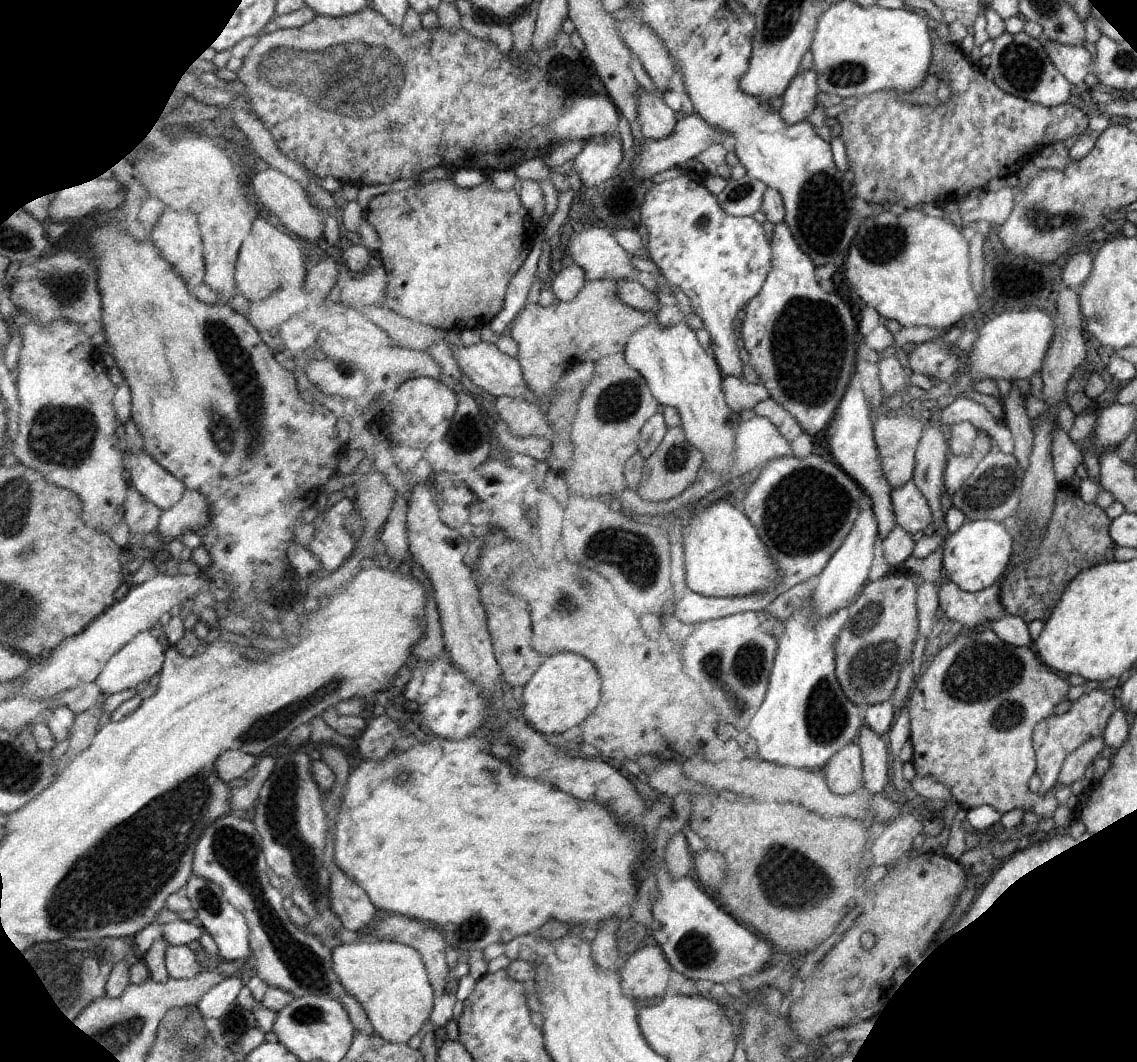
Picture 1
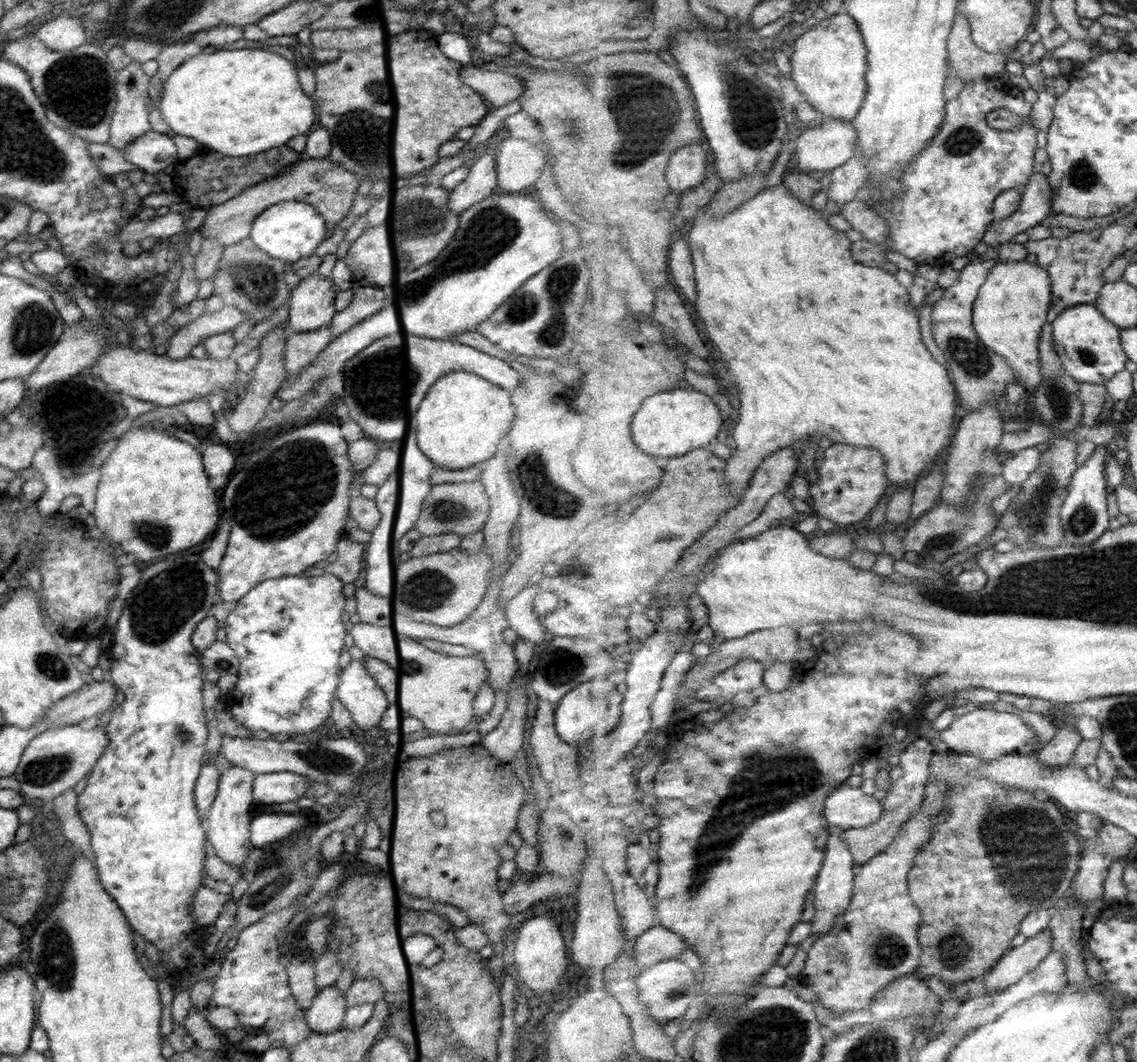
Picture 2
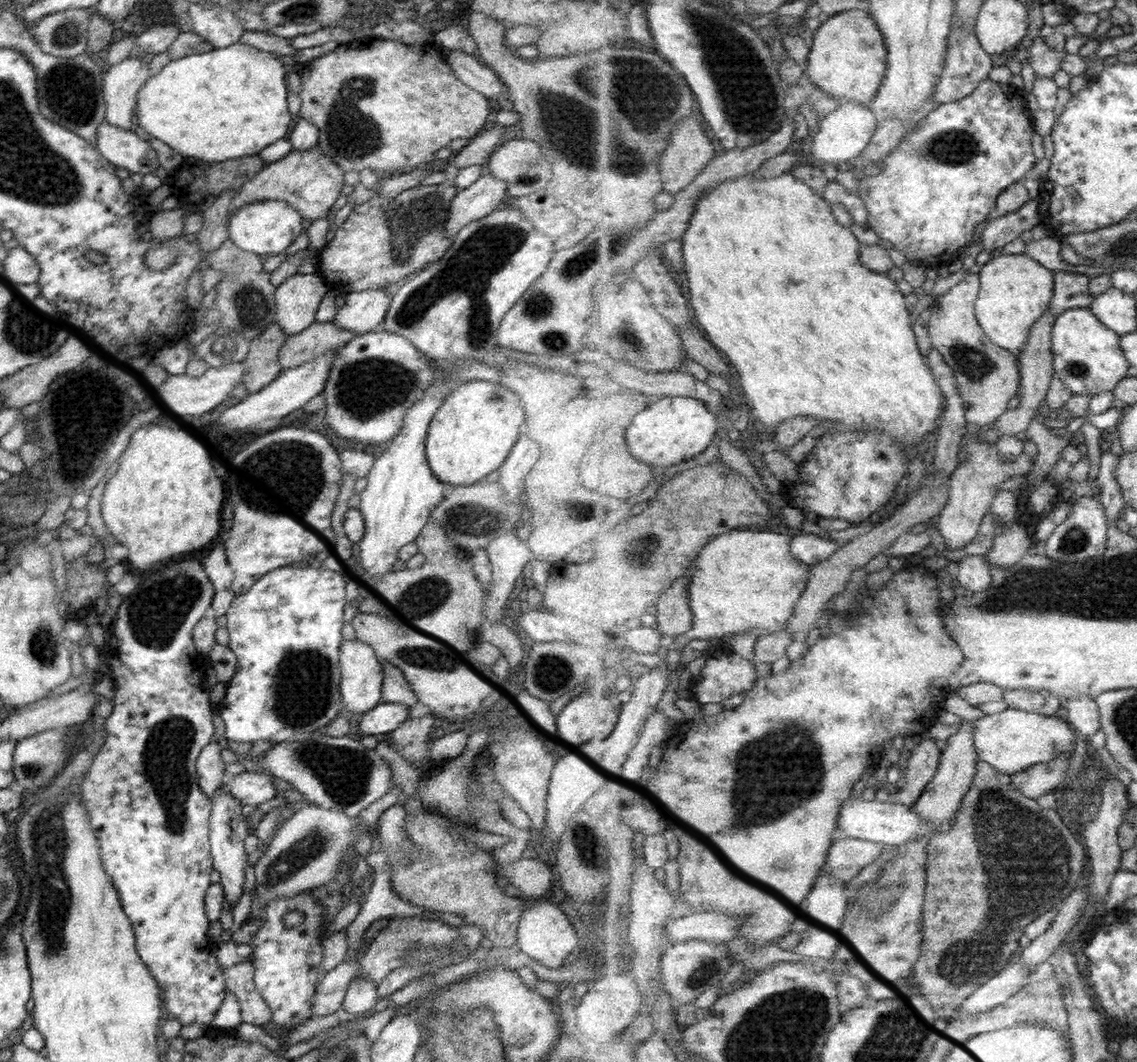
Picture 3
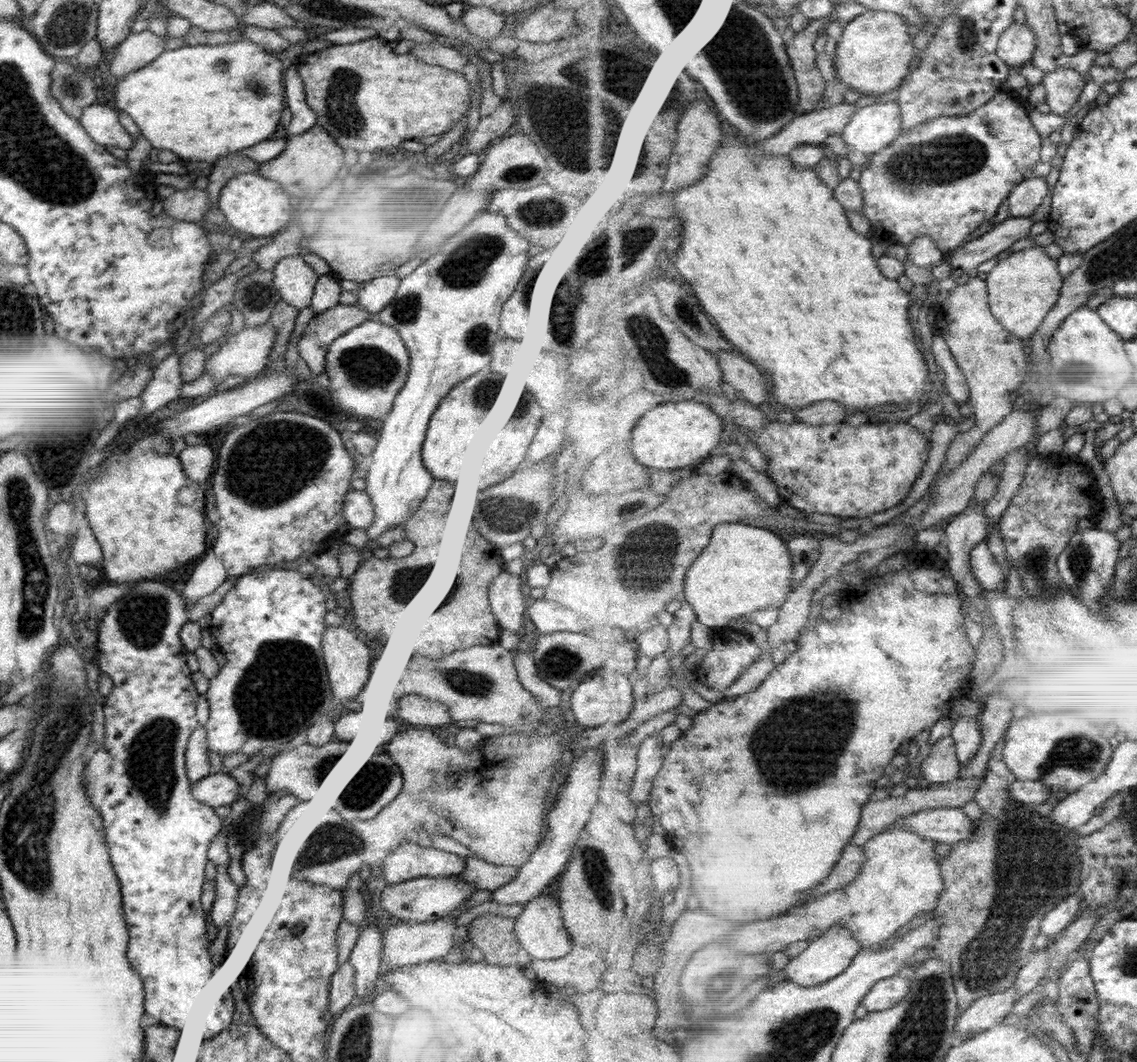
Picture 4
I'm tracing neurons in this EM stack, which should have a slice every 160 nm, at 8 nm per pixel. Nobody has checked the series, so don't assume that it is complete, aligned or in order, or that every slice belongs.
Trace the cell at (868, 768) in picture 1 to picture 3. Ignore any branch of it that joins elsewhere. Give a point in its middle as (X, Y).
(486, 196)

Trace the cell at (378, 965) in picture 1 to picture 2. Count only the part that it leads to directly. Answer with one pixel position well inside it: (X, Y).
(1012, 309)

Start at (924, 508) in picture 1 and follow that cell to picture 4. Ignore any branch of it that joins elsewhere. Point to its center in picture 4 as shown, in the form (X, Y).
(296, 282)

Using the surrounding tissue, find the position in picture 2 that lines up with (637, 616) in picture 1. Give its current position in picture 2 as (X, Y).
(568, 422)

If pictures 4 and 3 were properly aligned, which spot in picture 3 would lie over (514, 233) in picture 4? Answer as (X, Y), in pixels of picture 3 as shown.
(519, 240)

